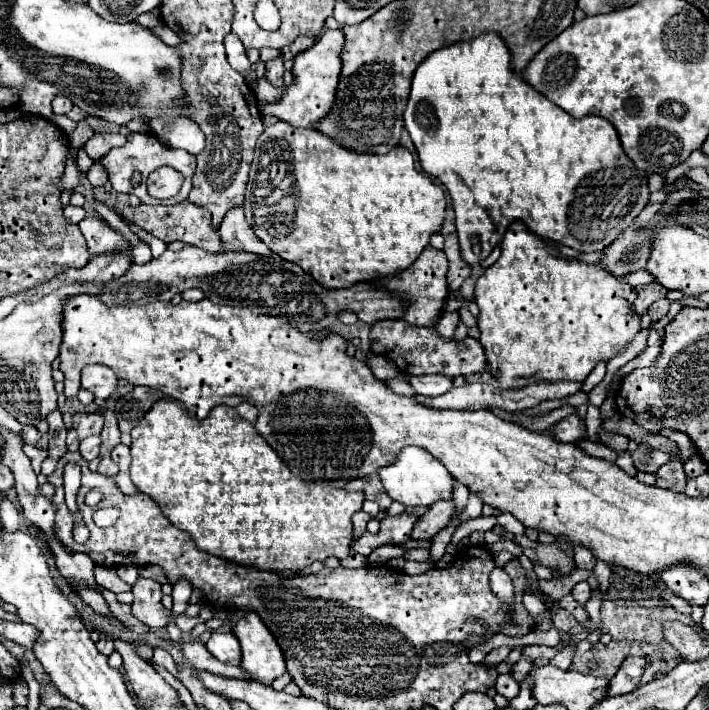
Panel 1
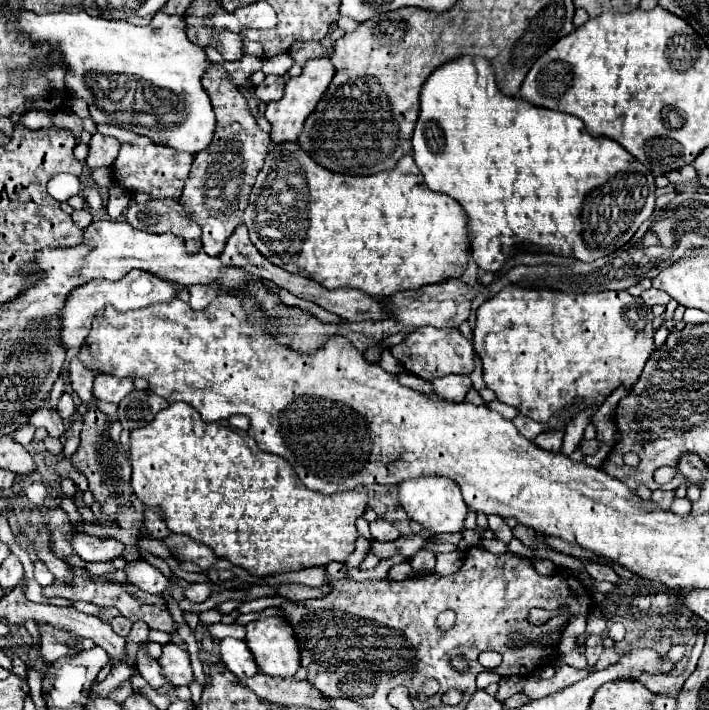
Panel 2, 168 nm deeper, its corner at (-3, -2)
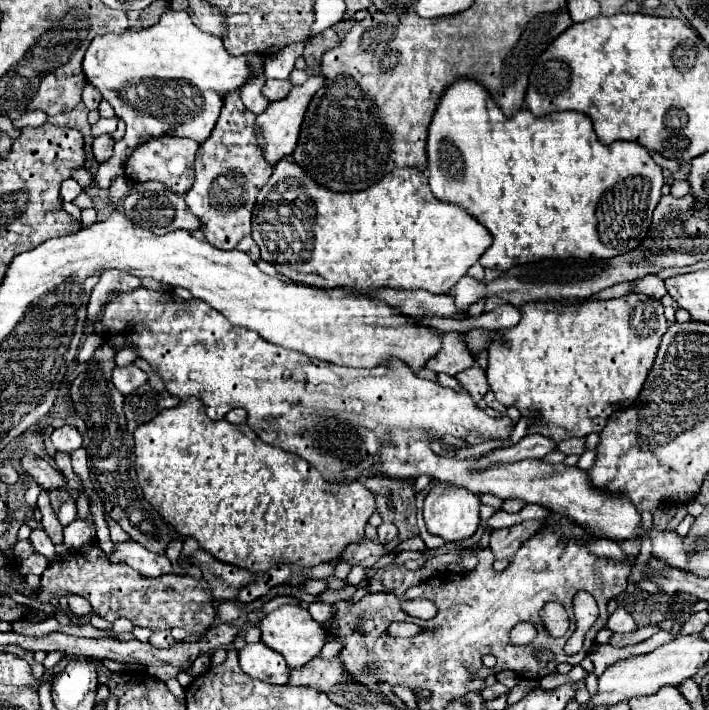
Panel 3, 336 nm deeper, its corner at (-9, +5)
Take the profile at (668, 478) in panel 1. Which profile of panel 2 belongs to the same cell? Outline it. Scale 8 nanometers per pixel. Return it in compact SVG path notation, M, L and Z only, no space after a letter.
M675 497L671 503L671 511L677 515L687 515L691 511L691 501L687 497Z

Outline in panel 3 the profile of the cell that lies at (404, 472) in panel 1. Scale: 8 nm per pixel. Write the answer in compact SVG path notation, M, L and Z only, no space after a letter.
M443 482L443 484L435 486L427 494L425 504L423 504L423 518L425 518L427 532L435 534L435 536L441 536L445 542L467 540L477 532L477 528L481 524L479 506L481 506L481 502L479 502L479 498L475 494L471 494L465 488L459 488L459 486Z

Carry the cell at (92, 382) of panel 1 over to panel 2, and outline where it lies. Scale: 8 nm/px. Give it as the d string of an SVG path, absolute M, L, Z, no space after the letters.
M99 373L93 381L93 395L101 401L107 401L107 403L119 403L131 391L133 391L131 379L119 379L113 375Z

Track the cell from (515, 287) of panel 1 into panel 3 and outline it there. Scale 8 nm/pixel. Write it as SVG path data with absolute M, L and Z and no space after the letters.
M627 294L607 302L589 300L579 306L529 302L519 310L521 322L511 330L499 330L503 342L495 342L487 350L487 378L495 398L503 406L515 406L521 416L531 420L529 434L551 436L555 442L601 432L613 412L629 408L637 400L647 380L647 372L655 362L659 340L669 328L661 302L643 294Z

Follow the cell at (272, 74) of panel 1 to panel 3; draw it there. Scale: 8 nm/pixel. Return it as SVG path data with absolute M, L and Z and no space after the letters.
M267 80L263 86L263 96L269 102L283 100L291 92L291 82L289 80Z

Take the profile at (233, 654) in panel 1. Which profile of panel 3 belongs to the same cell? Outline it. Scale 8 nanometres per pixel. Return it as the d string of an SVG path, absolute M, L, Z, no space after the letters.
M257 642L257 644L245 644L243 650L239 650L239 662L243 672L249 676L263 680L267 684L287 684L289 680L289 670L279 656L279 652L267 648L267 644Z

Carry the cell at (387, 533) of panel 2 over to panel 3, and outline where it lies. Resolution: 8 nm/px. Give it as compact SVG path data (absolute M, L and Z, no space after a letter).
M381 524L377 528L377 534L379 534L381 544L387 544L387 542L391 542L391 540L397 538L397 528L393 524Z

